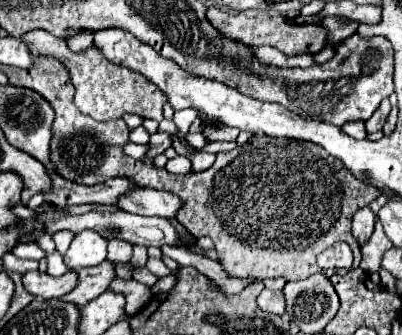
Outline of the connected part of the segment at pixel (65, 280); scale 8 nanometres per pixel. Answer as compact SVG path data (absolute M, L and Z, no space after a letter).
M28 271L22 275L22 283L24 283L26 291L32 293L34 297L56 299L56 297L62 297L76 287L76 273L68 271L62 277L50 277L48 273Z

